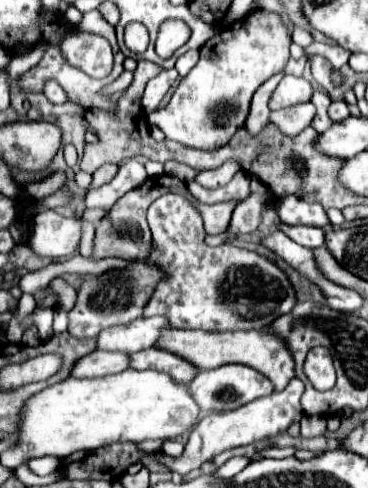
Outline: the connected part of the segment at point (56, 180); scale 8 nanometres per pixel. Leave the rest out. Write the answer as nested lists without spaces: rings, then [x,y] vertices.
[[[55,173],[55,175],[51,175],[49,179],[45,179],[45,181],[41,181],[41,183],[29,185],[25,191],[27,191],[31,197],[39,199],[39,197],[47,197],[47,195],[55,193],[63,183],[65,183],[65,175],[63,175],[63,173]]]

